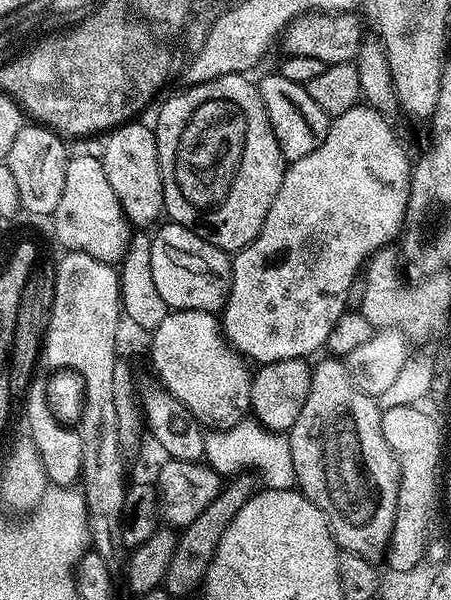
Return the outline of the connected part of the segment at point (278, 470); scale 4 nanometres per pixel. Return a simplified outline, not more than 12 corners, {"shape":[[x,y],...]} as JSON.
{"shape":[[252,418],[206,436],[223,478],[255,467],[267,488],[296,484],[289,439]]}

